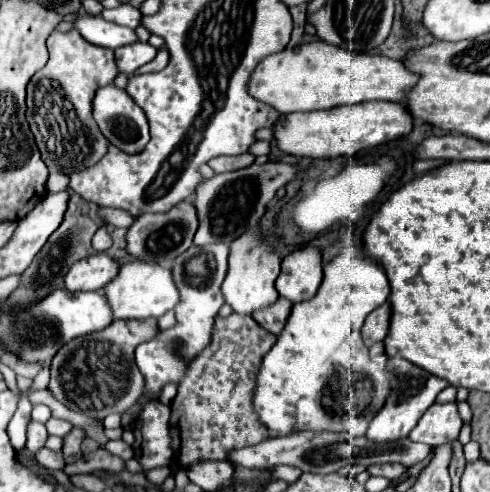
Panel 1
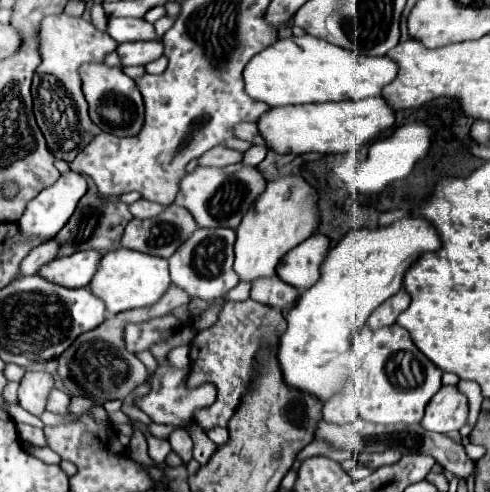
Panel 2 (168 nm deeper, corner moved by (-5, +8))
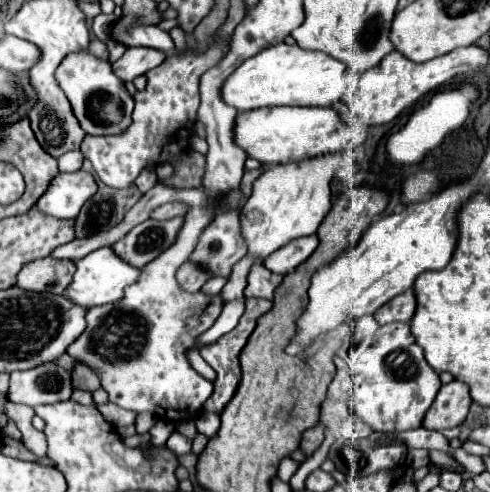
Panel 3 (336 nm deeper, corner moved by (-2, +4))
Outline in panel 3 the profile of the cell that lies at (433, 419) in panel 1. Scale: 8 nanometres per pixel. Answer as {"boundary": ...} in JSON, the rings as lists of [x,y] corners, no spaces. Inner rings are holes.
{"boundary":[[[454,380],[450,384],[444,384],[440,392],[436,394],[436,400],[428,408],[424,416],[424,428],[426,430],[448,430],[456,428],[464,422],[468,408],[472,404],[472,398],[468,394],[468,386]]]}

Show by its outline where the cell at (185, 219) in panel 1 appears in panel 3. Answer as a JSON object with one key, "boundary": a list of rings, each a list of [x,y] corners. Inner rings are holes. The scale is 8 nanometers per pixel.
{"boundary":[[[184,216],[158,222],[158,220],[146,220],[138,226],[134,226],[122,240],[118,240],[112,250],[122,256],[128,264],[136,268],[144,268],[148,262],[158,258],[170,244],[174,244],[174,238],[178,236],[180,228],[184,224]]]}

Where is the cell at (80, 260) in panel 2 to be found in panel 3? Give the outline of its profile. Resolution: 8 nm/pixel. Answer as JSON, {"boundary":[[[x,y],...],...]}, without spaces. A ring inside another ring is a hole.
{"boundary":[[[40,258],[22,268],[16,286],[32,292],[62,294],[74,278],[74,268],[76,264],[72,260]]]}

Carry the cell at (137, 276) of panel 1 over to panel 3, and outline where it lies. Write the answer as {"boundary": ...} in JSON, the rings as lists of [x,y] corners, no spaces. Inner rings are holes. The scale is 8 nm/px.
{"boundary":[[[110,246],[98,248],[94,252],[90,252],[88,256],[84,256],[82,260],[76,262],[76,274],[72,284],[66,288],[64,296],[76,304],[82,304],[86,308],[92,306],[104,306],[104,304],[114,304],[118,300],[122,300],[124,288],[138,282],[140,276],[140,268],[134,268],[132,264],[124,262],[120,256],[114,254],[114,250]]]}

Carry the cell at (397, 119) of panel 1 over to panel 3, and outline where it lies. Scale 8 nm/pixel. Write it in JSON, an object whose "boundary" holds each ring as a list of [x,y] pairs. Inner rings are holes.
{"boundary":[[[260,108],[242,112],[236,118],[234,136],[240,148],[246,150],[250,158],[256,158],[262,164],[290,164],[308,160],[312,156],[348,152],[354,146],[362,146],[370,138],[370,126],[356,120],[348,124],[342,120],[342,114],[332,108]]]}

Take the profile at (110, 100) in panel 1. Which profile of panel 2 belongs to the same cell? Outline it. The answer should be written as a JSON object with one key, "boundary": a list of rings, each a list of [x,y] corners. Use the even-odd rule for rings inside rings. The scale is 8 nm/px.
{"boundary":[[[89,62],[79,68],[79,76],[81,76],[81,88],[89,104],[89,116],[93,124],[97,124],[101,130],[111,132],[115,136],[139,134],[145,120],[145,106],[139,88],[135,86],[135,80],[131,80],[123,72],[123,68],[109,68],[99,62]]]}

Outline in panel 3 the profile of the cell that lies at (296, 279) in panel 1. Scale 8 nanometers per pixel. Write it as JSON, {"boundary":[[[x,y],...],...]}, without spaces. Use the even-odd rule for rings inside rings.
{"boundary":[[[314,234],[292,240],[290,244],[280,248],[278,252],[274,252],[270,258],[266,258],[264,266],[270,272],[286,276],[286,274],[294,272],[306,258],[310,258],[312,252],[316,250],[316,246],[318,246],[318,236],[314,236]]]}

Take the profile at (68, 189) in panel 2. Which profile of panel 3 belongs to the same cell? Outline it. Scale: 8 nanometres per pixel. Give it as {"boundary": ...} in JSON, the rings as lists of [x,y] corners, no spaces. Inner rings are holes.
{"boundary":[[[88,172],[58,174],[42,198],[36,202],[36,208],[44,216],[54,216],[58,220],[72,220],[78,216],[82,204],[94,196],[96,182]]]}

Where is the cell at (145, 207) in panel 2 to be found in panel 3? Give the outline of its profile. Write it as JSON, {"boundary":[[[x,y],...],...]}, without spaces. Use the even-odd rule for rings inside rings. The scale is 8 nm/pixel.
{"boundary":[[[170,202],[170,204],[158,206],[158,208],[150,214],[150,218],[154,218],[154,220],[170,220],[170,218],[174,218],[174,216],[184,216],[184,214],[186,214],[186,206],[184,206],[184,204]]]}

